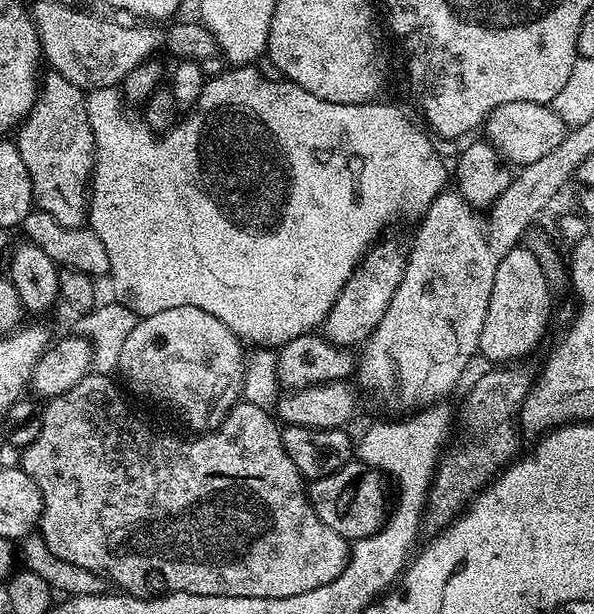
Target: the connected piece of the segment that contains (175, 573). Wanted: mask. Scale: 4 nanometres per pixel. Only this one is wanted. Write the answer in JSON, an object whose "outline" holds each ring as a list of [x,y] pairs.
{"outline":[[[89,372],[81,380],[77,380],[77,384],[73,384],[73,388],[69,388],[69,392],[61,392],[56,398],[50,399],[42,407],[41,413],[41,432],[37,432],[37,440],[33,440],[29,445],[22,447],[23,462],[21,461],[22,470],[31,477],[33,484],[37,484],[37,488],[41,492],[41,500],[43,501],[43,511],[39,517],[39,525],[37,527],[38,537],[45,540],[45,544],[49,548],[49,552],[53,552],[53,556],[57,556],[61,560],[69,560],[69,564],[77,564],[77,568],[85,568],[94,574],[103,575],[108,583],[111,582],[112,587],[118,588],[124,594],[132,594],[135,598],[153,598],[164,593],[167,585],[168,591],[176,594],[196,594],[197,596],[233,596],[234,598],[288,598],[289,596],[301,596],[305,592],[313,592],[313,588],[321,588],[321,584],[329,584],[341,576],[341,572],[347,563],[347,555],[349,553],[348,539],[341,537],[337,532],[333,532],[333,528],[329,528],[329,524],[321,524],[321,520],[317,516],[317,512],[311,507],[311,499],[308,491],[305,489],[305,479],[302,474],[297,472],[297,464],[293,464],[293,460],[289,460],[289,452],[285,452],[285,444],[283,443],[283,431],[280,423],[274,417],[270,418],[264,407],[253,404],[246,400],[240,400],[235,403],[230,411],[223,417],[223,422],[216,426],[210,432],[200,433],[195,439],[174,438],[171,434],[158,434],[151,426],[143,426],[143,422],[137,415],[131,414],[131,406],[127,403],[125,395],[119,391],[119,386],[114,382],[114,377],[106,374],[96,374]]]}

